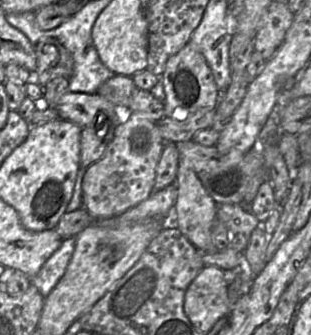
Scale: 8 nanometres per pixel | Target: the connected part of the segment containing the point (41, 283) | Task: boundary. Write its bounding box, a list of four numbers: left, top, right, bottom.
[32,237,75,297]

